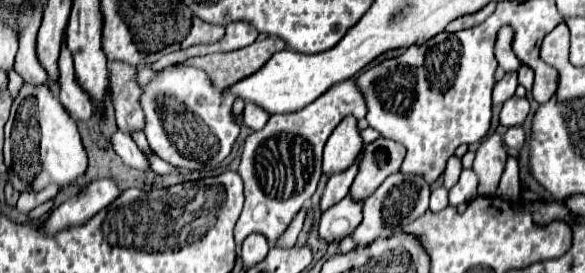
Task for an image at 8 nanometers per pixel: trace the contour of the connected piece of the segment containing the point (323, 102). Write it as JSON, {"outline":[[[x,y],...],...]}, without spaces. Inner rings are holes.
{"outline":[[[353,78],[339,82],[335,86],[331,86],[325,94],[321,94],[315,102],[311,102],[309,106],[305,106],[299,112],[291,112],[291,114],[273,114],[269,118],[269,122],[257,130],[251,132],[243,144],[243,154],[241,154],[241,164],[239,164],[239,174],[243,178],[245,184],[245,206],[243,212],[237,220],[235,226],[235,242],[241,244],[249,234],[257,232],[263,234],[271,246],[275,246],[277,238],[287,230],[287,226],[291,224],[291,220],[295,218],[295,214],[307,204],[307,200],[313,196],[317,182],[321,178],[321,154],[323,154],[323,146],[327,142],[327,138],[331,136],[331,132],[335,130],[335,126],[345,118],[345,116],[355,116],[357,120],[365,118],[365,102],[363,96],[359,92],[359,88],[355,86]]]}

